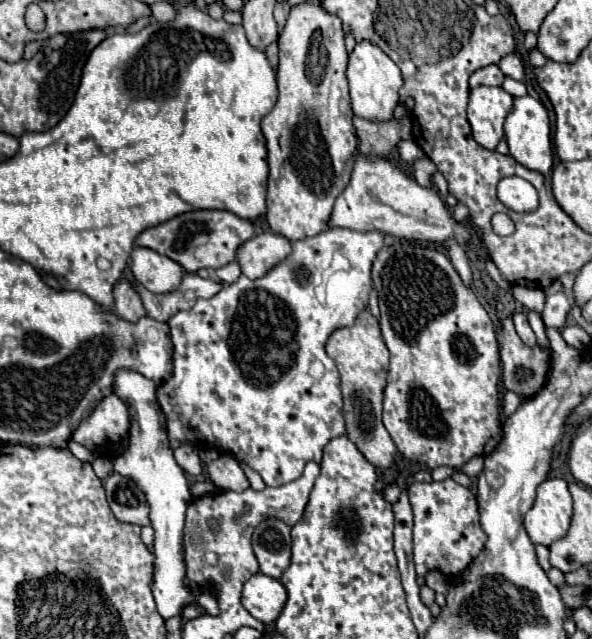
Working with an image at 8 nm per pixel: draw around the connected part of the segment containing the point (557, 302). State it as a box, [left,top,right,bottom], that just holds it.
[544,292,570,328]

